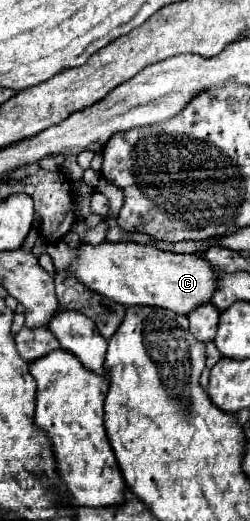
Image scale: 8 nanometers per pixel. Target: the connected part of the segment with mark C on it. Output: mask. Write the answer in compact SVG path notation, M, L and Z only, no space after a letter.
M65 242L49 244L47 252L55 272L67 272L89 290L123 306L159 306L177 314L189 314L197 304L209 302L215 290L213 266L197 254L163 252L137 242L101 242L97 246L81 242L71 248Z

